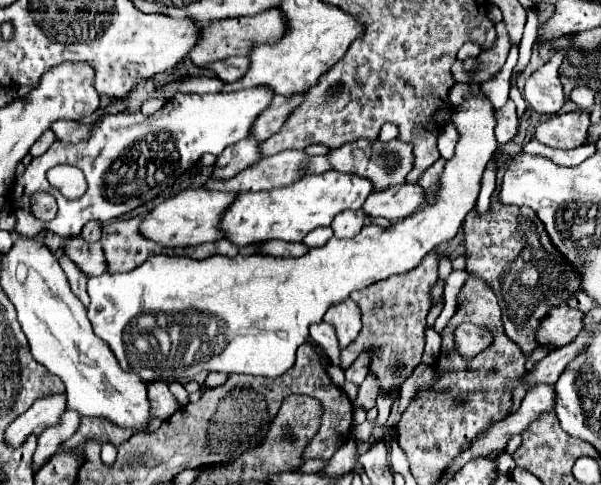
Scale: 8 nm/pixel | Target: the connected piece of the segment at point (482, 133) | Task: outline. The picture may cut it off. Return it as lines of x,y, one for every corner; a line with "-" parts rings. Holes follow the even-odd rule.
480,93
468,95
452,115
452,123
460,131
454,157
446,163
442,173
442,187
438,201
426,205
414,215
396,221
390,229
378,225
364,227
356,239
332,237
324,247
312,247
302,257
270,257
270,255
210,255
208,259
192,259
184,255
154,255
140,267
128,273
104,273
88,279
88,319
94,333
104,339
124,371
138,373
148,381
168,381
180,377
194,377
202,371
246,373
262,377
278,377
294,365
296,349
308,341
310,323
320,323
328,307
344,301
352,291
360,291
370,283
386,279
396,273
408,273
422,257
444,241
450,241
464,217
474,209
482,173
490,157
498,149
494,137
494,109
-
184,311
202,311
214,315
224,323
224,351
210,355
208,363
196,359
188,367
170,365
172,361
138,363
128,361
130,345
122,343
150,343
148,337
126,339
126,331
140,315
176,315

